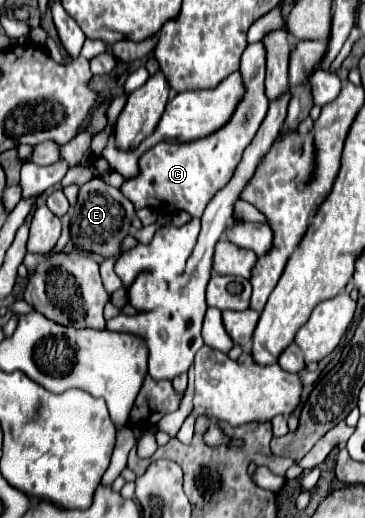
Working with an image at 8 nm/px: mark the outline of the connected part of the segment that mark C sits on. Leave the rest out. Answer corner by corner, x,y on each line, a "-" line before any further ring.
261,43
249,45
245,49
245,53
241,55
239,71
243,75
247,93
245,93
243,101
237,105
235,115
223,129
219,129
217,133
213,133
205,139
191,141
191,143
161,141
139,159
141,173
135,179
129,179
127,183
123,183
123,187
121,187
121,191
133,201
135,209
151,207
151,209
157,209
157,213
163,213
163,211
169,213
173,207
177,211
183,209
193,217
201,217
201,213
205,211
211,197
229,183
237,163
241,161
243,149
251,143
261,121
267,115
269,101
263,91
265,45
261,45

